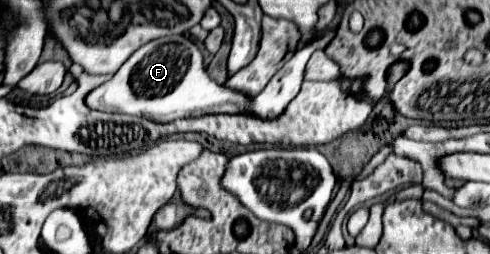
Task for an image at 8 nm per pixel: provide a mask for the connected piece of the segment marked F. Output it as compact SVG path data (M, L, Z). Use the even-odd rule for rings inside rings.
M327 31L325 35L305 43L283 65L283 69L273 75L273 79L259 95L243 97L243 93L223 87L207 75L203 67L203 55L191 39L187 39L185 35L169 35L165 39L155 39L153 43L147 43L147 47L137 49L129 57L129 61L113 75L113 79L93 89L85 101L89 103L89 107L97 111L137 115L155 123L171 123L173 119L221 115L221 113L255 115L259 119L277 119L279 115L283 115L287 105L299 93L303 83L303 71L309 57L317 49L325 49L333 37L335 37L335 31Z

